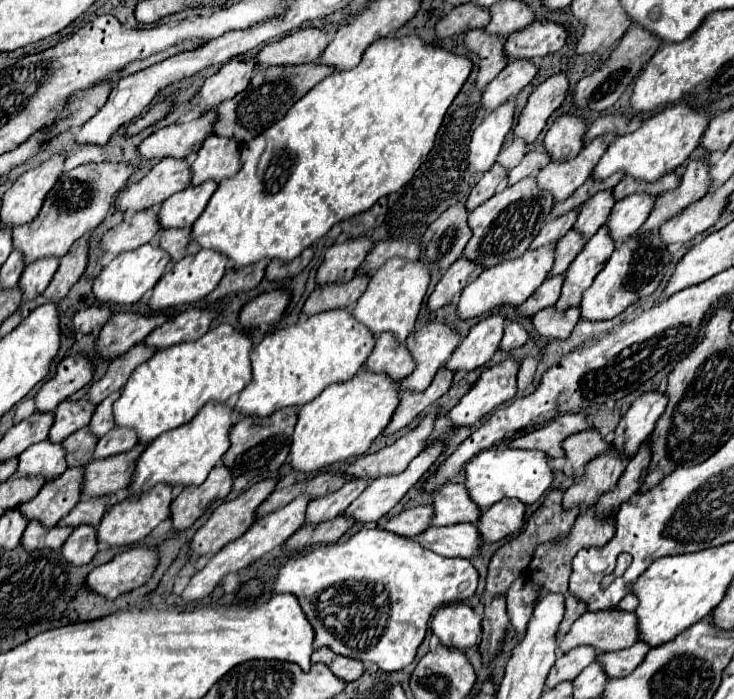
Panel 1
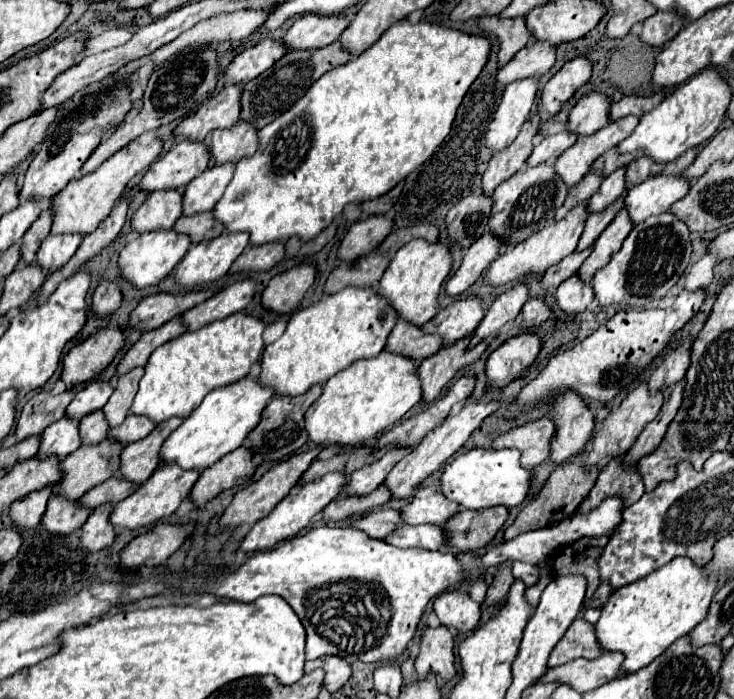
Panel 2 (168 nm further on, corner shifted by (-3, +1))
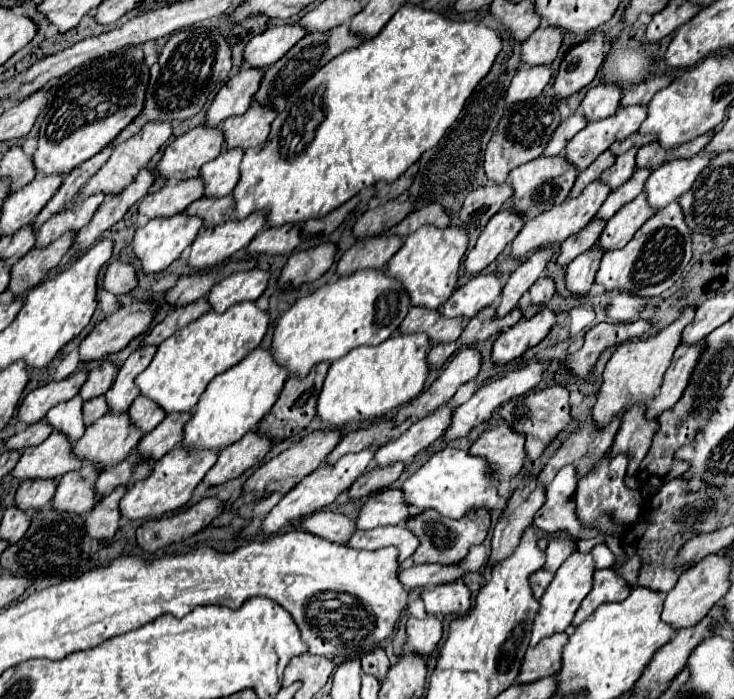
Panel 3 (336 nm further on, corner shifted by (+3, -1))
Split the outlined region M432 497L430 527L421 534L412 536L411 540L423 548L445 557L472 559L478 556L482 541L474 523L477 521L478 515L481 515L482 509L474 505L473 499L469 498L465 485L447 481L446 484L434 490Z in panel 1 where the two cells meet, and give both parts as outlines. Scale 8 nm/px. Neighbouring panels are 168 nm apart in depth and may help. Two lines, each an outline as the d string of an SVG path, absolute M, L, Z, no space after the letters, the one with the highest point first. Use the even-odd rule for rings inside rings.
M446 484L432 493L430 526L450 526L453 524L474 524L481 515L481 508L474 505L466 493L464 484Z
M460 523L450 526L430 526L411 540L441 556L472 559L482 547L475 524Z

